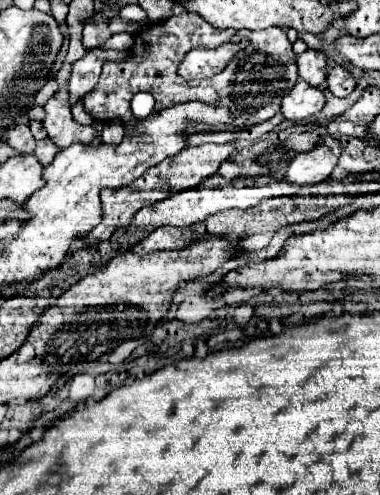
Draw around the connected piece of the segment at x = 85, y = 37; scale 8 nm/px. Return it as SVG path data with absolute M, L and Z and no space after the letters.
M104 21L86 23L84 25L84 33L82 33L82 43L84 43L86 49L94 49L94 47L102 45L110 35L112 33L108 29L108 23L104 23Z

